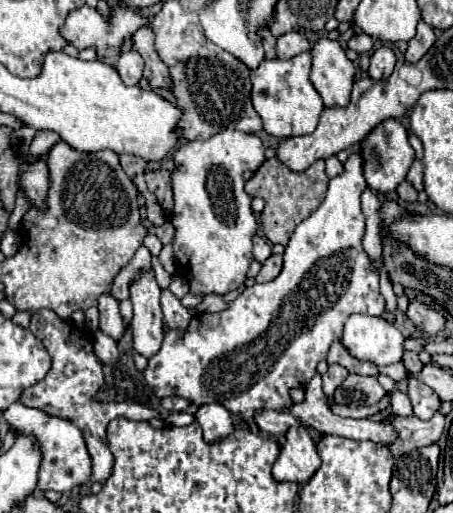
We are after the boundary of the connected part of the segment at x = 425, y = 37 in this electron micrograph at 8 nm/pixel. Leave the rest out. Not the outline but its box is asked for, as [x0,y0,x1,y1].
[406,21,436,63]

